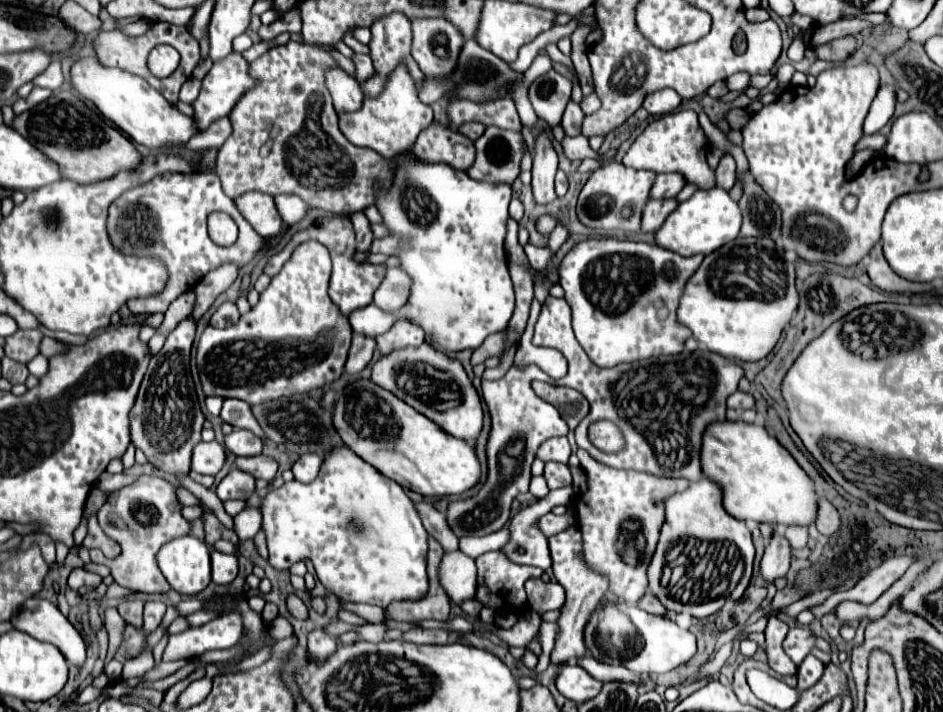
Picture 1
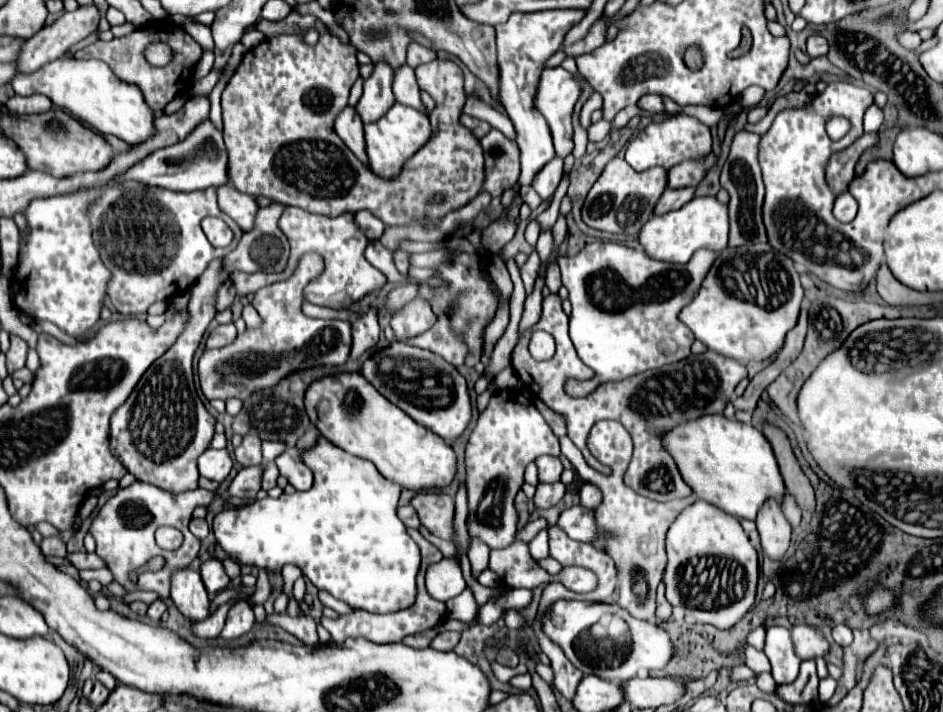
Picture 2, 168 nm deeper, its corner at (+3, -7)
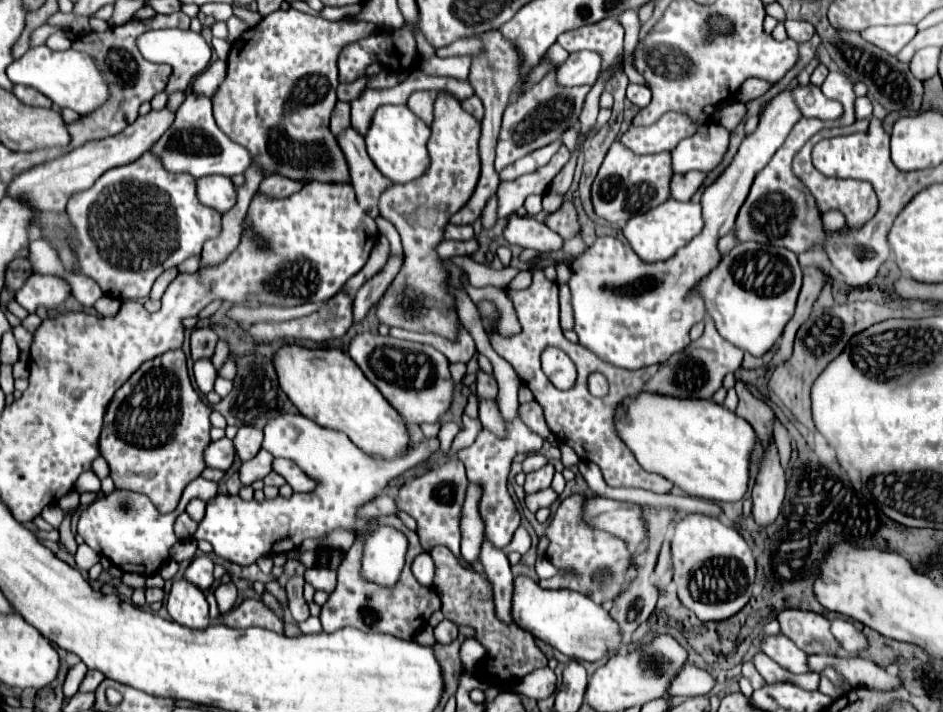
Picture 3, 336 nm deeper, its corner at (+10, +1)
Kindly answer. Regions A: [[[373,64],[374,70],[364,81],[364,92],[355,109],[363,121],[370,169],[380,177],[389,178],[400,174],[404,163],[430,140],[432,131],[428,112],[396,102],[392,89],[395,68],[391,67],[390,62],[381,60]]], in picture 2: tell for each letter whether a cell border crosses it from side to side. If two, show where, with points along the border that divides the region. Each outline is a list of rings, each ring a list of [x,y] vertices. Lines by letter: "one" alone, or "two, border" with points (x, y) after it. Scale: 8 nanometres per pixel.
A: two, border (395, 101), (382, 116), (363, 124)

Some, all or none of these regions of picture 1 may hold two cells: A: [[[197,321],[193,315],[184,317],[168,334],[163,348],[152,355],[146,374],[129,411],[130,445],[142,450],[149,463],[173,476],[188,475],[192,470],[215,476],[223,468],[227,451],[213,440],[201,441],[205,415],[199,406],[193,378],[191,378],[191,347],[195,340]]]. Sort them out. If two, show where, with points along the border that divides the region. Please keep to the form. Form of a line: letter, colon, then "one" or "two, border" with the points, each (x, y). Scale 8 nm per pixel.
A: two, border (202, 441), (192, 449), (191, 469)

